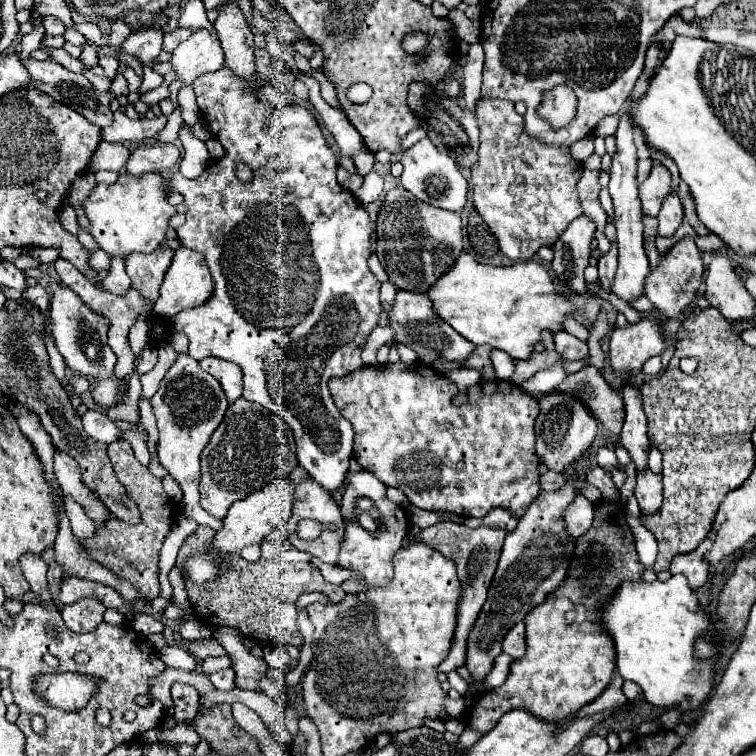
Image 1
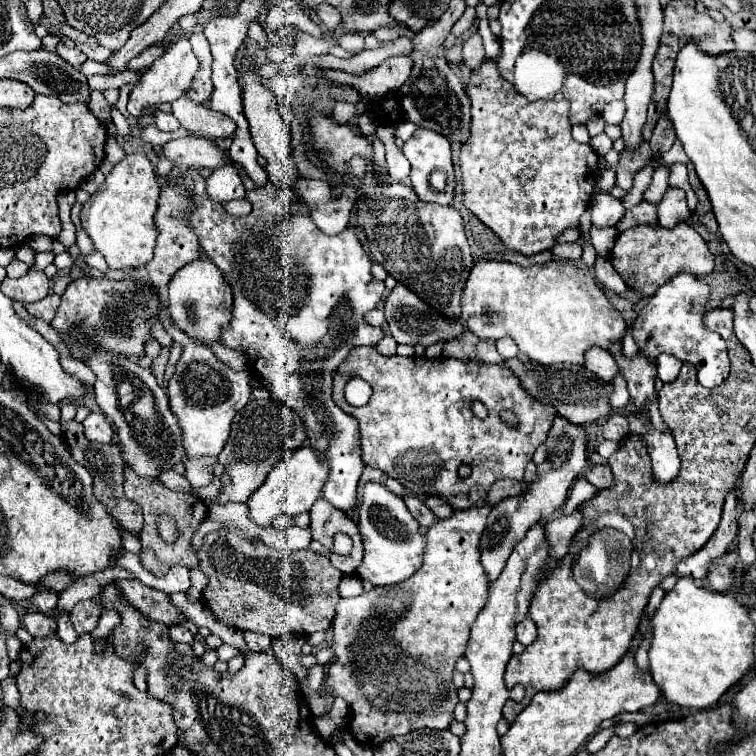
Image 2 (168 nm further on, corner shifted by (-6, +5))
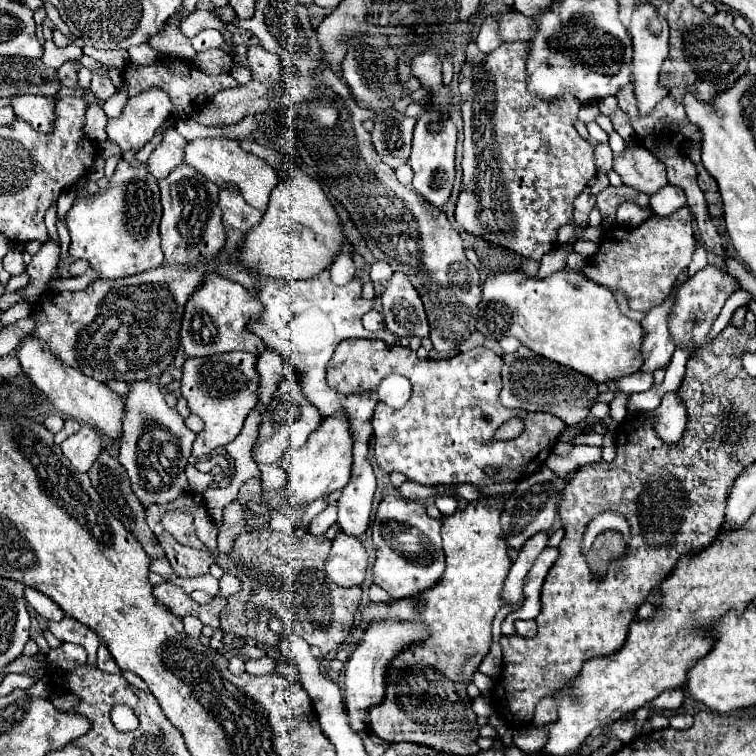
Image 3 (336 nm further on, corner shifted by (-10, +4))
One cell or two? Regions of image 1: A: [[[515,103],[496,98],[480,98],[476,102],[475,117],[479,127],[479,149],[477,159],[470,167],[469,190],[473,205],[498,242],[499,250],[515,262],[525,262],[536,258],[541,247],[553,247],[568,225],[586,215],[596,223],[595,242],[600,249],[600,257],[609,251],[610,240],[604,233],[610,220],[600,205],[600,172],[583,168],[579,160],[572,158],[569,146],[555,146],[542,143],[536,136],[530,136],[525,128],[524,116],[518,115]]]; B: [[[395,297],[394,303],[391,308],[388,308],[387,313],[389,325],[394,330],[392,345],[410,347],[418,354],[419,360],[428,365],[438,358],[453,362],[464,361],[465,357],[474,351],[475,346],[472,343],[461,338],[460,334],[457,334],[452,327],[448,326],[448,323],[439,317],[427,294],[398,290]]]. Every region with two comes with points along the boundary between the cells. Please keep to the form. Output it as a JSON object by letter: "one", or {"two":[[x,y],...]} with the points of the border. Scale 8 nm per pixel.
{"A":{"two":[[583,168],[576,183],[579,203],[583,213]]},"B":"one"}

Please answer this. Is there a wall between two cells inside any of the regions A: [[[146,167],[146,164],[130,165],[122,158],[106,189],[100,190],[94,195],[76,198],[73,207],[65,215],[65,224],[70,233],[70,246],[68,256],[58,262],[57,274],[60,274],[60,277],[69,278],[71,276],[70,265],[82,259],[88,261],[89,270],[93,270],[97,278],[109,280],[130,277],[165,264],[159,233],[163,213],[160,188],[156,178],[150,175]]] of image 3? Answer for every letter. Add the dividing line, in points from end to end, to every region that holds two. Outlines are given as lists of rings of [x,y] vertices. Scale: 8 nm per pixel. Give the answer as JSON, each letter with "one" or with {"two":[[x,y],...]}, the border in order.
{"A":"one"}

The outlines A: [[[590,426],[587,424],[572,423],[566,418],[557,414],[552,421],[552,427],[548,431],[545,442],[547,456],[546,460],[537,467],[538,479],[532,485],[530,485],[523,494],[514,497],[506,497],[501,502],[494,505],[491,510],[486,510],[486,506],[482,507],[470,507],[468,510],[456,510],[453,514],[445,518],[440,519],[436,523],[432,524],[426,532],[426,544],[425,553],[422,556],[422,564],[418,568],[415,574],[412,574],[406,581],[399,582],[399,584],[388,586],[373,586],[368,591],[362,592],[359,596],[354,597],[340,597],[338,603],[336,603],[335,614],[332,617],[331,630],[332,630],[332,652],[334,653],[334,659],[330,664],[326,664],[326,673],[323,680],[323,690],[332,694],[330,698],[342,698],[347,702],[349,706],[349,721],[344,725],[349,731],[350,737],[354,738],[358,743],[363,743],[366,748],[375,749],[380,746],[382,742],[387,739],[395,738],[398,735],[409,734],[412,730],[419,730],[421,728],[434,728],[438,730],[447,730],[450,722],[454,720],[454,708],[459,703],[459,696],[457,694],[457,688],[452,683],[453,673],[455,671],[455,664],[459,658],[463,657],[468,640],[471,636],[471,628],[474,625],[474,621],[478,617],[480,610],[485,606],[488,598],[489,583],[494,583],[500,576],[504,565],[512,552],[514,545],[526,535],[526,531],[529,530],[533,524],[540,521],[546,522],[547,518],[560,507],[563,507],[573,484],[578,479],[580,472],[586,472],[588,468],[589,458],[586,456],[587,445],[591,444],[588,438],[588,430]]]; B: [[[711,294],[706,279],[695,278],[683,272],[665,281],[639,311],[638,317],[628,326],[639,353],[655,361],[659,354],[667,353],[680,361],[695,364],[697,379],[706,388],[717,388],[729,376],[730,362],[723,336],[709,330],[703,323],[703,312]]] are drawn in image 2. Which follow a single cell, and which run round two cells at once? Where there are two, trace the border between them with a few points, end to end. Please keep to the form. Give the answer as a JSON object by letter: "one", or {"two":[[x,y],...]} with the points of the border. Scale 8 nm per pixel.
{"A":{"two":[[490,512],[477,545],[477,559],[489,582]]},"B":"one"}

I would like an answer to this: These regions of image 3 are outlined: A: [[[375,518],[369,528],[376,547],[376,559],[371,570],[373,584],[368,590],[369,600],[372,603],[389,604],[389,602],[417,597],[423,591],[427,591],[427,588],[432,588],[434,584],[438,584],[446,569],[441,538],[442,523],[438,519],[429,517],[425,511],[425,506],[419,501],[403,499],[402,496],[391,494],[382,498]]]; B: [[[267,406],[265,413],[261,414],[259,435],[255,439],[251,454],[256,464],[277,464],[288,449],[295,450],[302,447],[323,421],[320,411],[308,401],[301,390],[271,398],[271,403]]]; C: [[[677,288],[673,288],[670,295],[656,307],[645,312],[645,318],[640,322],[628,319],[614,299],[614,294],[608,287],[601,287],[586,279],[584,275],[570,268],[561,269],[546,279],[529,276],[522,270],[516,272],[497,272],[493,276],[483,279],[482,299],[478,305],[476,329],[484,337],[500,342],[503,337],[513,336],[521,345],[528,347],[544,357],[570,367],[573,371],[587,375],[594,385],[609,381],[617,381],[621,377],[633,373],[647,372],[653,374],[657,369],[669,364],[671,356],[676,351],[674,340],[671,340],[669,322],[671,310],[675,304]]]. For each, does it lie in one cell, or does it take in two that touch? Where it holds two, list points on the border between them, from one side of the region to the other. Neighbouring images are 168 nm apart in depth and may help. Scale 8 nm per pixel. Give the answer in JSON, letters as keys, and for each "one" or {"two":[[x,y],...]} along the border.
{"A":{"two":[[373,584],[380,586],[393,600]]},"B":"one","C":{"two":[[641,323],[643,330],[641,371]]}}

